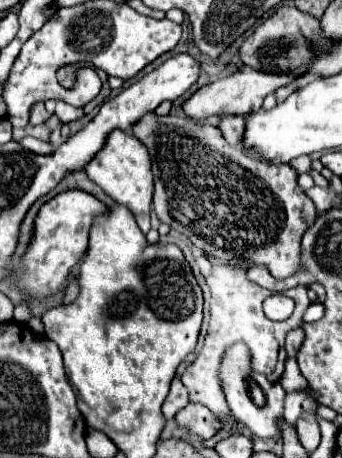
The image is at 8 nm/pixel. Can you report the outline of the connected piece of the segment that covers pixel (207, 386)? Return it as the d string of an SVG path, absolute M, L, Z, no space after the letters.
M215 263L213 265L213 273L211 277L207 279L207 285L211 289L211 319L209 319L209 329L207 329L207 337L205 337L205 343L203 343L203 349L201 353L197 355L197 359L185 369L185 373L181 375L181 381L183 385L189 389L189 397L193 403L203 403L207 405L217 417L225 419L225 429L233 429L237 427L237 423L233 421L233 415L223 399L223 389L219 387L219 379L217 379L217 373L219 373L219 363L221 363L221 357L225 353L225 349L237 341L243 341L247 343L247 347L251 349L251 363L253 363L253 371L255 373L261 373L265 375L269 381L279 381L281 373L283 373L283 367L285 367L285 359L287 359L287 353L285 349L281 347L281 339L285 339L285 335L291 331L291 329L297 329L301 327L301 317L305 313L305 309L311 305L309 297L307 297L307 287L293 287L293 289L287 289L283 291L283 295L287 297L293 297L295 301L295 311L291 315L291 319L287 321L269 321L263 313L263 301L273 295L273 291L269 289L263 289L251 281L247 281L245 277L247 269L241 267L241 265L229 265L229 263Z

